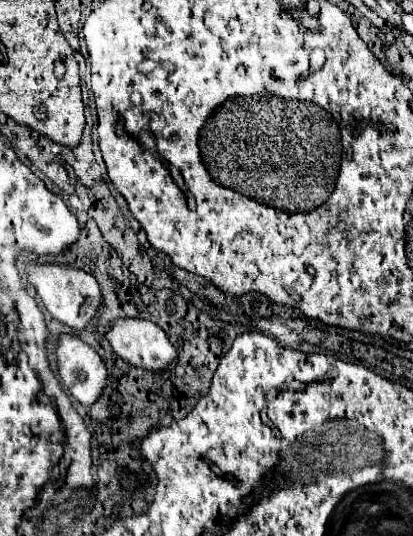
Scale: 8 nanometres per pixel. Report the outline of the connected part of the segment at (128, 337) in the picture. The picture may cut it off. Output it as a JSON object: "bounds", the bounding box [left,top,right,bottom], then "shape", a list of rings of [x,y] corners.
{"bounds":[107,319,177,371],"shape":[[[115,319],[107,327],[107,341],[121,359],[135,367],[157,371],[177,357],[177,349],[169,343],[163,329],[145,319]]]}

